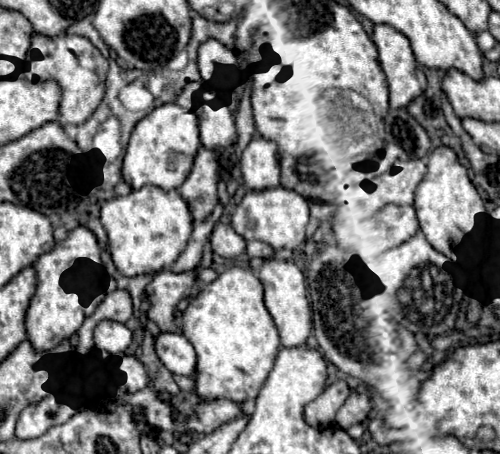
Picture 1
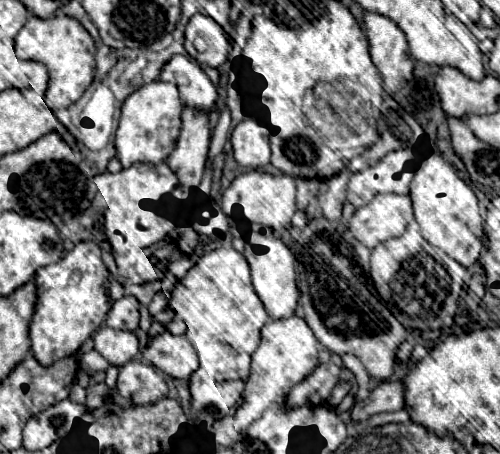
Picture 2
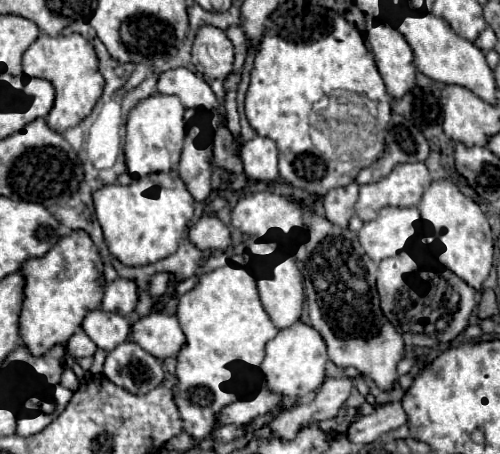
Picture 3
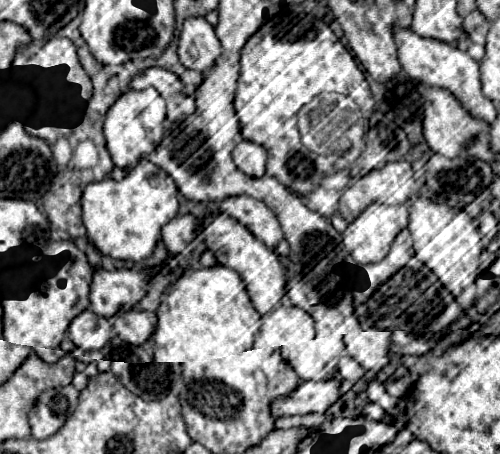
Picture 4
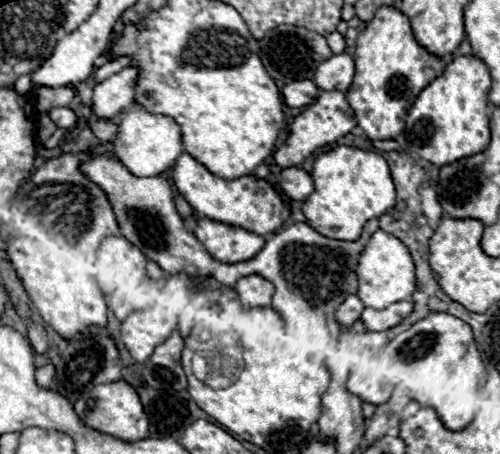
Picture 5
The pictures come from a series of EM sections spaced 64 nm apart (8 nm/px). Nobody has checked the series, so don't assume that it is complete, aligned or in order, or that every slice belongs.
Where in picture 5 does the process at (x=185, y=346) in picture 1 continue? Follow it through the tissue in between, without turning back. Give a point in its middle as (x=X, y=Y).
(x=299, y=93)

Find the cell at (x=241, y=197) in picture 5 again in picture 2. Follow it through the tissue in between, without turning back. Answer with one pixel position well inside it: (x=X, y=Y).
(x=273, y=268)

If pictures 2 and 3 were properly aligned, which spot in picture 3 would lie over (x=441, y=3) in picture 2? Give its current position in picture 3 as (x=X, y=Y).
(x=449, y=18)

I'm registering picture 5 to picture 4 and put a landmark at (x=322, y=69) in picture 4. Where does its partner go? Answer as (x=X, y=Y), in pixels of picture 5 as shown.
(x=245, y=408)

